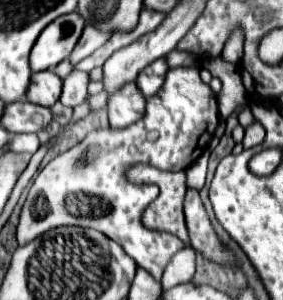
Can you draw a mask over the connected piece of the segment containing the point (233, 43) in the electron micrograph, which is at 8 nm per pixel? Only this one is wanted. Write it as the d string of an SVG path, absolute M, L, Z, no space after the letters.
M233 31L233 35L229 35L229 39L225 41L225 49L223 49L223 59L231 61L231 63L239 63L241 55L243 55L243 31Z

